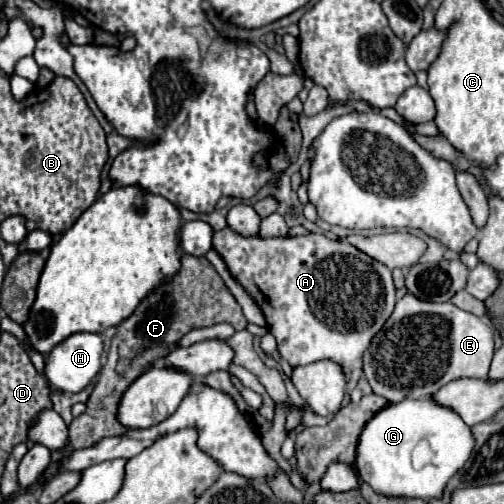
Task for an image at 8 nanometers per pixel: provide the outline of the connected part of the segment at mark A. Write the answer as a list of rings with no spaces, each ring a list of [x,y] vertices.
[[[225,228],[213,234],[213,248],[223,256],[233,278],[241,282],[261,306],[267,328],[277,340],[279,354],[291,366],[305,366],[327,358],[339,364],[343,368],[343,374],[349,378],[353,364],[361,360],[365,348],[369,348],[369,340],[373,340],[373,336],[393,314],[395,286],[391,270],[349,242],[329,240],[323,234],[307,234],[295,238],[243,238],[231,228]]]

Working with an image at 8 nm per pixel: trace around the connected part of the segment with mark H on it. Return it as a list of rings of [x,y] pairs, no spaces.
[[[93,332],[73,334],[67,340],[63,340],[59,346],[55,346],[51,350],[51,354],[47,354],[45,378],[49,380],[53,390],[61,390],[61,392],[69,392],[69,394],[81,392],[101,370],[101,354],[103,354],[101,334],[93,334]]]

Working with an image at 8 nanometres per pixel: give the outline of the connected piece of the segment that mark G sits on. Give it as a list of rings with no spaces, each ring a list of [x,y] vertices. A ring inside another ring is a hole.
[[[433,398],[419,400],[403,400],[397,404],[387,404],[381,412],[377,412],[361,432],[355,468],[363,482],[367,482],[377,494],[389,498],[441,498],[447,482],[465,466],[473,452],[473,432],[457,412],[437,404]]]

